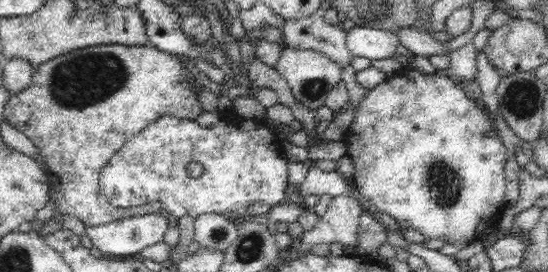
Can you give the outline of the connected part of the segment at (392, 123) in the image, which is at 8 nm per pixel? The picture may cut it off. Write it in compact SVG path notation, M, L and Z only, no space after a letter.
M405 69L397 78L375 86L364 95L361 104L357 106L357 116L355 116L353 124L349 126L349 130L346 131L343 141L347 147L346 154L354 162L351 179L360 195L365 196L367 203L371 203L378 212L394 218L397 223L404 223L416 230L416 232L423 235L424 240L442 240L445 244L451 244L451 246L458 244L463 249L471 243L481 240L485 230L489 226L494 226L497 220L501 218L504 210L508 208L505 200L508 184L505 178L507 148L495 125L495 117L479 101L465 95L455 81L449 77L447 78L441 74L423 75L423 73Z

